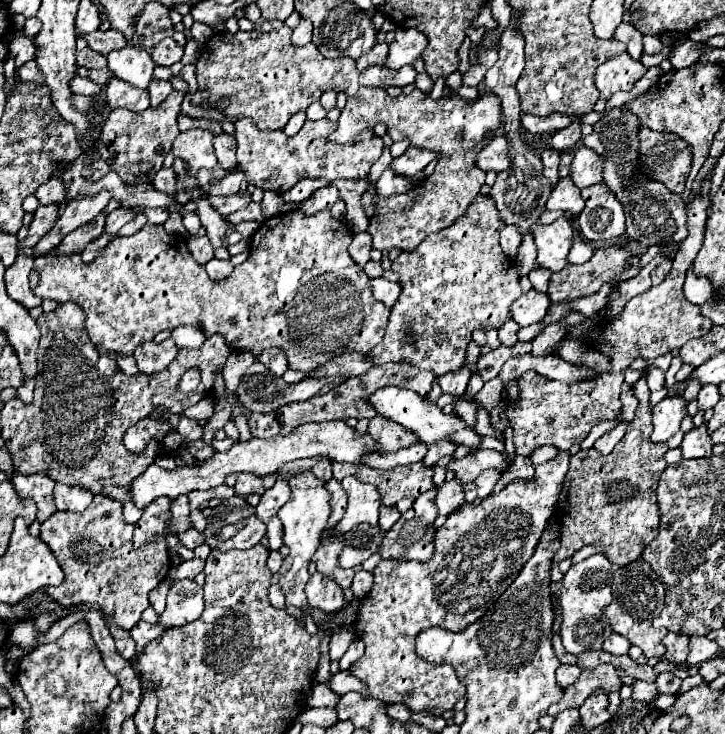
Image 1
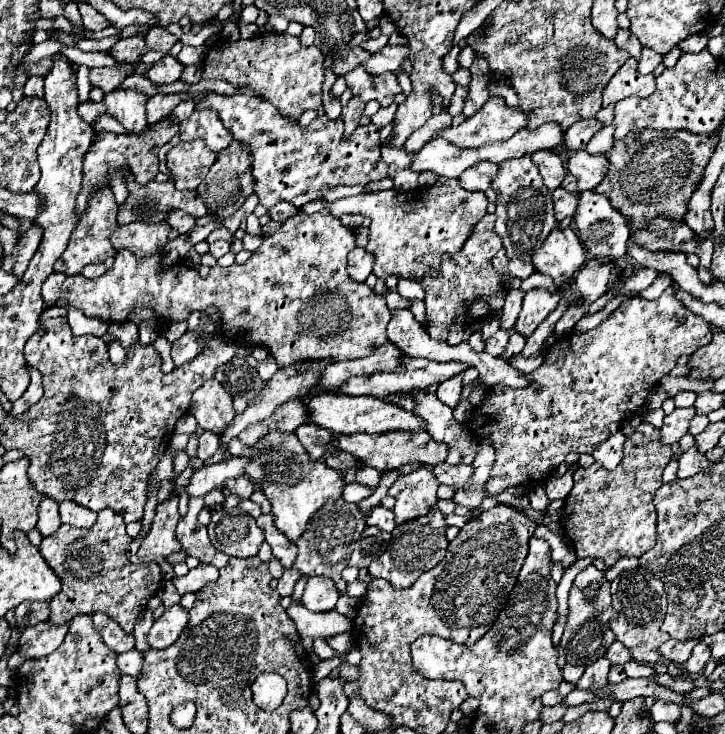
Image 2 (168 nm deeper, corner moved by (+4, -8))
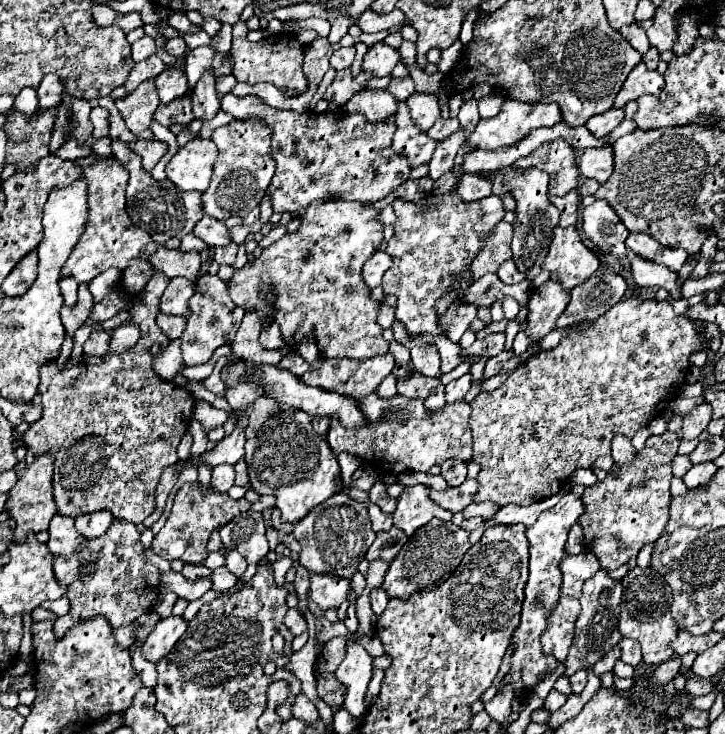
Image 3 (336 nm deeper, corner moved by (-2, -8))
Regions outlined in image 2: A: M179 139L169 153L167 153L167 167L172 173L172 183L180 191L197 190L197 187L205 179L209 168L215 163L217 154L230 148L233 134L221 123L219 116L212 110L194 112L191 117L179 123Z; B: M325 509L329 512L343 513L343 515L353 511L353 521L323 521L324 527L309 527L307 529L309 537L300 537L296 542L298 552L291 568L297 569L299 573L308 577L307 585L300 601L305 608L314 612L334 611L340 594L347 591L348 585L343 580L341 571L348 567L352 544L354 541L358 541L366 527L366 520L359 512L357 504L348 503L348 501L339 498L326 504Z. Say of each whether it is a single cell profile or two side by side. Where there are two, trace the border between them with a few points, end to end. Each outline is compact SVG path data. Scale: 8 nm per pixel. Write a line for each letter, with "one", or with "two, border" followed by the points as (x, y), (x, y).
A: two, border (181, 141), (199, 138), (216, 154)
B: two, border (308, 577), (313, 575), (326, 576), (334, 583), (335, 588), (340, 593)

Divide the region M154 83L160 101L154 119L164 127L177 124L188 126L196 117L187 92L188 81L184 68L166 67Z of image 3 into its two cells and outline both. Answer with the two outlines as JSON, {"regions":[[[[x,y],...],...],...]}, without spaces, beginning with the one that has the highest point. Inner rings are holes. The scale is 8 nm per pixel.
{"regions":[[[[166,67],[154,80],[160,104],[168,105],[188,94],[184,68]]],[[[186,94],[179,100],[172,101],[168,105],[158,105],[154,119],[164,127],[171,125],[188,126],[196,117],[193,115],[192,101],[190,94]]]]}

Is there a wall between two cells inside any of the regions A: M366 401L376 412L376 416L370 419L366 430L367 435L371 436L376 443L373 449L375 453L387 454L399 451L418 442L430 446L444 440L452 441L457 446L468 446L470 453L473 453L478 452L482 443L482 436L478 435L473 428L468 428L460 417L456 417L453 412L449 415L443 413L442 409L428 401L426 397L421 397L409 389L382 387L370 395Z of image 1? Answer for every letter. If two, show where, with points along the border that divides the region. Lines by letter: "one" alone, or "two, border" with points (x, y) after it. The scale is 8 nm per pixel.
A: two, border (376, 415), (379, 414), (392, 419), (411, 430), (420, 441)

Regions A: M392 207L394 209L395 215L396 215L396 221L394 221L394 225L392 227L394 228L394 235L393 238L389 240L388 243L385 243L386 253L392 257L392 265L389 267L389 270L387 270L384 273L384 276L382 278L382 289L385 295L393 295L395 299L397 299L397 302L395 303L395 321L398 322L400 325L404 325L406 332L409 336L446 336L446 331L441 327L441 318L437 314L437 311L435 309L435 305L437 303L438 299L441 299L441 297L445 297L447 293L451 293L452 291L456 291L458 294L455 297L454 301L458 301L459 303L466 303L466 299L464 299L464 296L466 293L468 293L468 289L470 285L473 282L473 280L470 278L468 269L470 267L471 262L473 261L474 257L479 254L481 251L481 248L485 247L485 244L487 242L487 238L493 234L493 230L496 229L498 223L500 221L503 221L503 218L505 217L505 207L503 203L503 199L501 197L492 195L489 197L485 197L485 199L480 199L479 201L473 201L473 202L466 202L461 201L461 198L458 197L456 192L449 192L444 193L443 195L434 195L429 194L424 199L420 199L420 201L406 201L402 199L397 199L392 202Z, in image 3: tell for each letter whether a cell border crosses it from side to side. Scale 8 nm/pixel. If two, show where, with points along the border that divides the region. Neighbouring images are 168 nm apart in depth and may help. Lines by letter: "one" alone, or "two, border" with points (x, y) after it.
A: one

